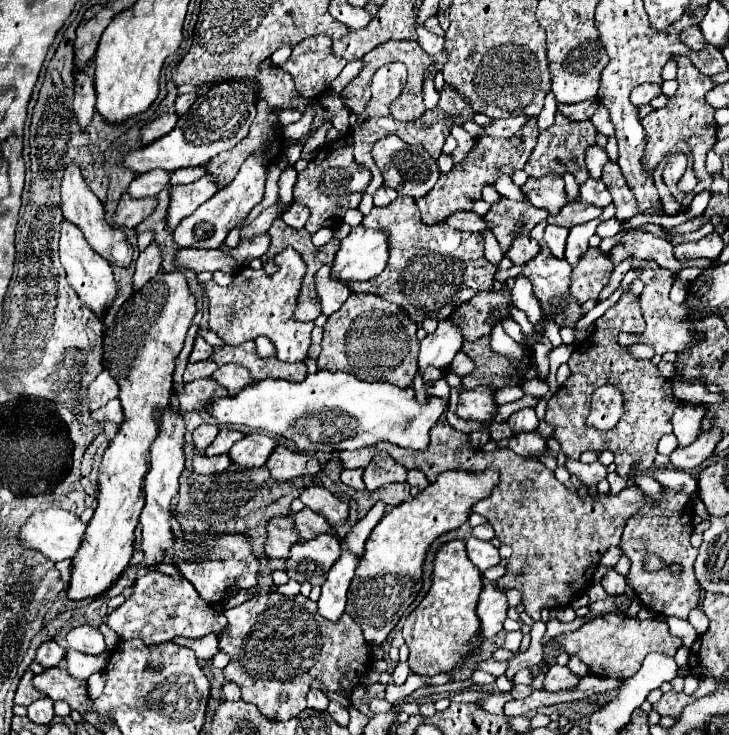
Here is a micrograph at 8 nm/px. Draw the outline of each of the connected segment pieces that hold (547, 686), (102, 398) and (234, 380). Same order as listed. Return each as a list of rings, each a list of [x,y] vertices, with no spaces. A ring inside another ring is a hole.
[[[554,664],[548,674],[544,676],[544,684],[542,688],[548,692],[558,692],[558,690],[566,690],[568,686],[576,686],[578,684],[578,676],[574,676],[566,666],[558,666]]]
[[[104,370],[102,374],[98,374],[98,378],[88,386],[88,398],[90,398],[90,408],[92,410],[98,410],[108,400],[118,398],[118,384],[110,376],[110,372]]]
[[[226,364],[226,366],[220,366],[214,376],[212,376],[218,384],[222,384],[230,394],[234,392],[240,392],[240,388],[246,388],[246,384],[254,384],[250,372],[242,366],[236,366],[236,364]]]

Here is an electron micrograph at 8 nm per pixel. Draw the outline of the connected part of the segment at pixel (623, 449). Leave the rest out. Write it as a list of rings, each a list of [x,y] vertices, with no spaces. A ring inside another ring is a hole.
[[[624,288],[620,300],[596,320],[596,330],[590,334],[590,338],[580,342],[570,356],[570,376],[560,386],[558,394],[550,398],[546,410],[546,422],[554,426],[554,436],[568,458],[580,460],[580,454],[586,450],[610,450],[616,456],[616,468],[624,472],[624,476],[628,476],[632,462],[638,462],[638,472],[646,472],[652,468],[654,456],[658,454],[658,440],[664,434],[672,432],[672,414],[680,402],[674,398],[668,380],[650,360],[636,360],[626,346],[618,344],[620,332],[642,334],[644,328],[646,322],[642,320],[638,296],[632,292],[626,294]],[[602,384],[618,386],[624,396],[624,416],[610,432],[586,428],[586,416],[590,410],[594,388]]]

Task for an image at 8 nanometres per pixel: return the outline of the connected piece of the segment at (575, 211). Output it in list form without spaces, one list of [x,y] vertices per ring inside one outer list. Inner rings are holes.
[[[584,200],[580,202],[570,202],[562,208],[562,212],[558,216],[550,216],[548,222],[552,224],[560,224],[560,226],[576,226],[576,224],[586,224],[594,218],[600,218],[602,208],[596,208]]]

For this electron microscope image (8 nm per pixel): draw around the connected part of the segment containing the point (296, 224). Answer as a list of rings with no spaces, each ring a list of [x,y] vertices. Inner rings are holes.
[[[294,202],[294,206],[290,206],[290,208],[282,214],[282,220],[284,220],[288,226],[300,230],[300,228],[306,224],[308,216],[310,216],[308,208],[302,206],[302,204],[296,204],[296,202]]]

